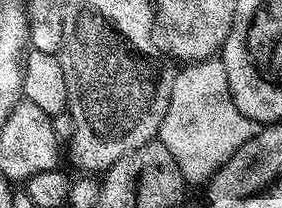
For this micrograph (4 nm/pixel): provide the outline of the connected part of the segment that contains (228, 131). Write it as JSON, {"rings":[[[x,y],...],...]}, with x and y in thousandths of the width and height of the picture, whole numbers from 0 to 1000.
{"rings":[[[738,284],[667,308],[645,332],[656,337],[635,356],[624,346],[606,394],[599,514],[585,534],[585,572],[571,591],[557,659],[624,764],[660,885],[677,899],[684,889],[730,894],[752,841],[798,784],[812,784],[812,764],[826,764],[837,726],[869,688],[883,688],[883,668],[897,668],[911,601],[826,495],[812,380],[787,288]]]}

